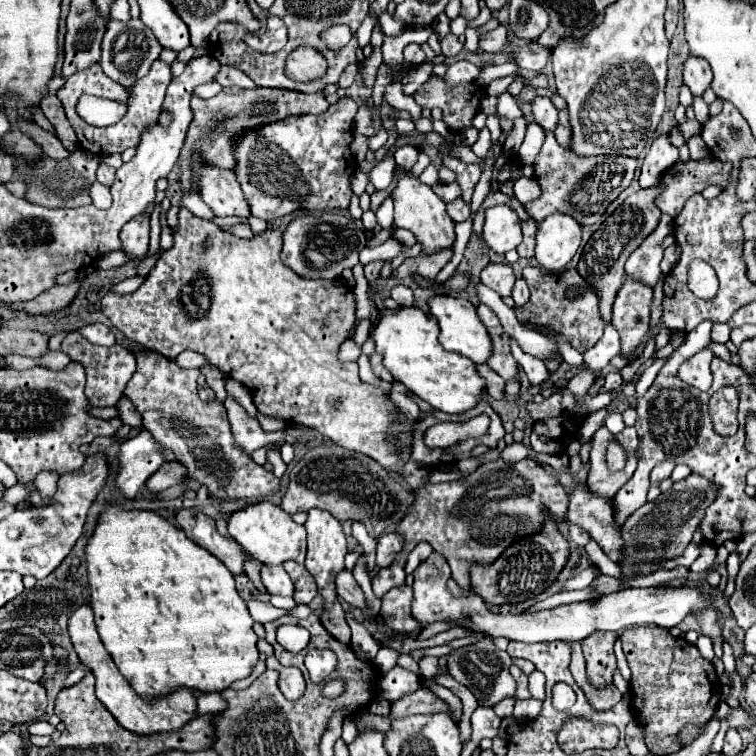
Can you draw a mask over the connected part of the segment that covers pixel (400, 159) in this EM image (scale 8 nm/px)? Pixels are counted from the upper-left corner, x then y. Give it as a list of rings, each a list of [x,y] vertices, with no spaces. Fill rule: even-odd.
[[[403,145],[403,147],[399,147],[397,151],[395,151],[395,161],[397,161],[397,165],[401,167],[401,169],[411,169],[415,163],[417,163],[417,153],[419,153],[419,149],[415,149],[415,147],[409,147],[409,145]]]

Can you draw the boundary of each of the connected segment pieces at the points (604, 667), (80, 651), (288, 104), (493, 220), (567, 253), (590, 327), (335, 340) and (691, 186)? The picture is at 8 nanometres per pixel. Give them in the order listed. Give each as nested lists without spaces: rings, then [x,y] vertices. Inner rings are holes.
[[[593,633],[593,637],[587,637],[581,643],[587,661],[587,679],[595,687],[605,687],[613,679],[617,669],[617,659],[613,653],[615,641],[617,633]]]
[[[83,605],[71,615],[69,635],[71,635],[71,643],[81,663],[89,667],[97,679],[97,699],[101,699],[101,703],[111,711],[111,715],[117,719],[117,723],[121,723],[123,729],[137,733],[137,735],[169,733],[169,731],[179,731],[183,725],[187,725],[191,719],[197,717],[197,701],[189,689],[177,689],[177,693],[171,693],[171,695],[165,695],[165,697],[159,697],[147,703],[133,691],[133,687],[127,685],[125,677],[119,673],[117,665],[113,663],[113,657],[109,655],[109,651],[99,639],[91,607]]]
[[[227,87],[213,99],[199,99],[191,95],[191,109],[193,109],[193,121],[187,129],[187,137],[179,155],[179,183],[183,193],[197,193],[193,187],[193,165],[195,163],[209,163],[217,165],[219,169],[235,169],[235,157],[233,157],[233,143],[235,139],[245,133],[253,131],[257,127],[281,121],[291,115],[321,115],[329,107],[327,99],[321,93],[315,95],[303,95],[297,91],[285,91],[285,89],[265,89],[265,87],[253,87],[253,89],[239,89],[239,87]]]
[[[495,205],[485,211],[483,237],[495,253],[507,253],[521,243],[521,221],[509,205]]]
[[[551,213],[537,233],[535,259],[547,271],[561,271],[573,259],[581,243],[581,225],[565,213]]]
[[[525,267],[523,279],[529,285],[531,299],[525,307],[515,309],[521,323],[537,325],[537,329],[543,329],[547,335],[563,335],[579,353],[585,353],[601,339],[603,319],[599,313],[599,295],[577,273],[577,269],[567,269],[563,273],[545,273],[539,267]]]
[[[181,207],[179,231],[173,233],[173,237],[173,249],[159,257],[157,265],[147,275],[147,281],[137,291],[129,295],[109,293],[103,297],[101,311],[125,337],[169,359],[175,359],[183,349],[197,351],[207,357],[207,363],[249,387],[253,403],[263,415],[289,421],[289,425],[311,427],[341,447],[365,453],[379,461],[387,471],[399,473],[411,489],[429,485],[431,467],[425,467],[413,457],[409,457],[407,463],[399,457],[399,451],[413,443],[413,427],[393,427],[395,423],[401,423],[403,417],[395,415],[389,393],[363,383],[355,361],[341,363],[337,359],[341,343],[355,333],[355,295],[343,281],[297,277],[279,257],[279,229],[267,229],[265,235],[245,241]]]
[[[701,159],[701,161],[687,161],[677,163],[669,173],[665,173],[661,185],[665,191],[657,197],[657,207],[675,219],[685,201],[695,195],[703,193],[709,185],[717,185],[727,189],[731,183],[731,163],[723,163],[719,159]]]

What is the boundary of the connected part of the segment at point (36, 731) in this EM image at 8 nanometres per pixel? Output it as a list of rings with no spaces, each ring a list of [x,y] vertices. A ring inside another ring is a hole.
[[[35,721],[29,725],[29,735],[51,735],[55,731],[53,725],[49,725],[47,721]]]

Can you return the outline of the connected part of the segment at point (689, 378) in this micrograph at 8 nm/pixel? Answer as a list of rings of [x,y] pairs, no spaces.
[[[705,349],[701,353],[697,353],[695,357],[691,357],[689,361],[685,361],[679,369],[679,377],[691,385],[697,387],[699,391],[709,391],[711,387],[711,361],[713,361],[715,353],[711,349]]]

